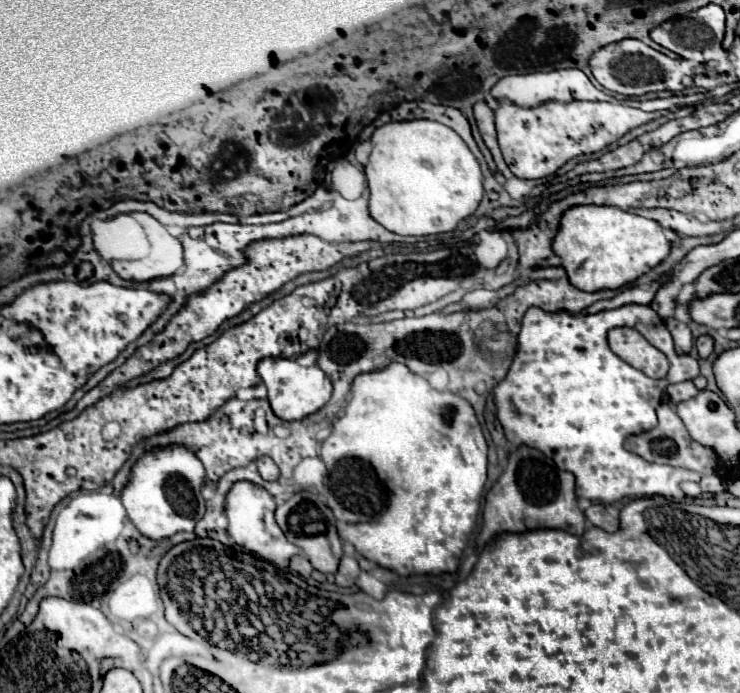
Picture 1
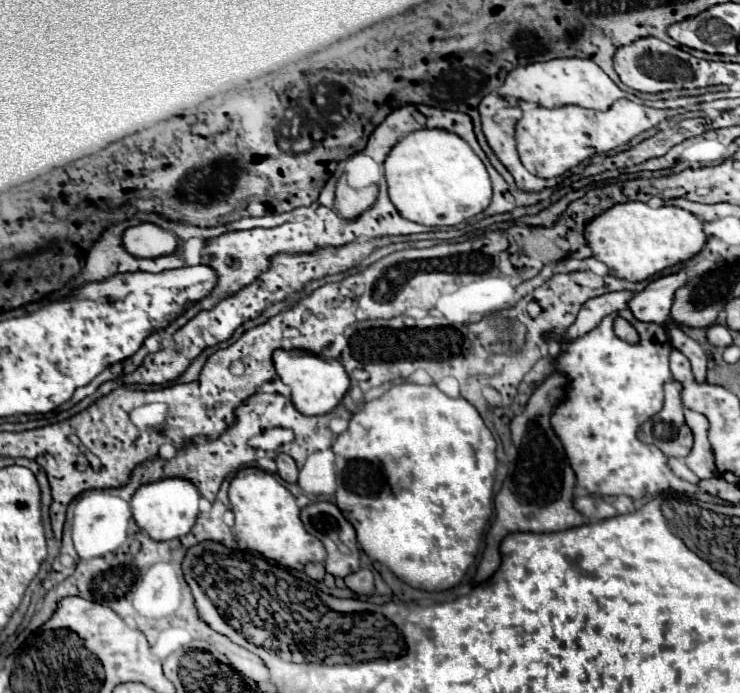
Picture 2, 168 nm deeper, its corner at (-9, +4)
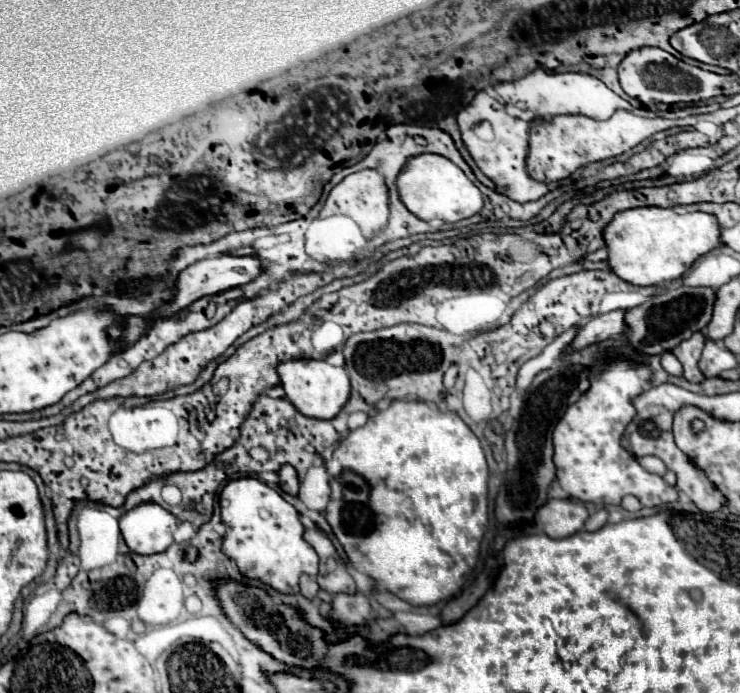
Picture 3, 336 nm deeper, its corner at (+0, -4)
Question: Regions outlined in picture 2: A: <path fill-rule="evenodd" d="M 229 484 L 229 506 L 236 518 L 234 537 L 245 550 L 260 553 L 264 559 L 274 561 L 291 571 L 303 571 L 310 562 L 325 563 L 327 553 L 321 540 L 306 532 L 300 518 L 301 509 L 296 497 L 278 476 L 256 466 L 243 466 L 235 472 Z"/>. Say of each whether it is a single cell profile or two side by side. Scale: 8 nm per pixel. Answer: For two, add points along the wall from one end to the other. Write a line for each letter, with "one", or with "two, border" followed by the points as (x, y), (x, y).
A: one

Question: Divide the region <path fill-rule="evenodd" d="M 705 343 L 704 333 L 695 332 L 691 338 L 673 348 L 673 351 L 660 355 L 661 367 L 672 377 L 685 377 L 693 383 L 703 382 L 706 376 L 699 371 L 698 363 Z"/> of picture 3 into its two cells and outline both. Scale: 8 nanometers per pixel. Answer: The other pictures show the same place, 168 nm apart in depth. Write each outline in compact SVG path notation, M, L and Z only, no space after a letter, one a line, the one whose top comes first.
M695 332L688 340L683 340L678 346L673 348L672 354L681 362L684 370L684 377L688 382L698 383L705 380L705 375L699 371L698 363L706 336L703 332Z
M672 351L663 352L660 358L661 367L672 377L684 377L682 364L677 360L676 356L672 354Z

